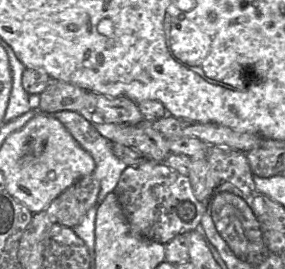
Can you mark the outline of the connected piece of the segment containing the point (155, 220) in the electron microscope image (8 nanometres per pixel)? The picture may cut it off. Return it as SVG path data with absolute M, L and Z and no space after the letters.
M164 162L127 166L114 192L132 233L140 238L165 245L178 235L200 228L203 203L195 197L188 176L181 175Z

